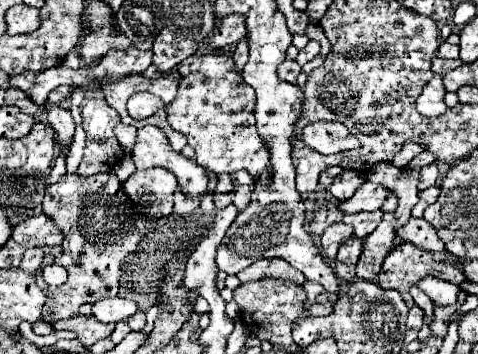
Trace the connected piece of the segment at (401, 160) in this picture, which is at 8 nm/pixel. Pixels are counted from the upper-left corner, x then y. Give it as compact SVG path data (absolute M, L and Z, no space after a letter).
M405 143L403 145L403 149L395 155L395 159L393 159L393 163L399 167L399 169L403 169L413 157L419 155L423 151L423 147L419 145L419 143Z

